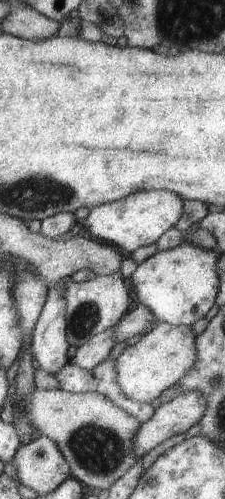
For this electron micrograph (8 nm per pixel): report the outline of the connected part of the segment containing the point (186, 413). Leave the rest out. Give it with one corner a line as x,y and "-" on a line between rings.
196,390
182,392
172,401
162,404
148,421
140,424
133,437
133,452
137,459
169,437
184,433
198,423
204,415
206,404
206,398

